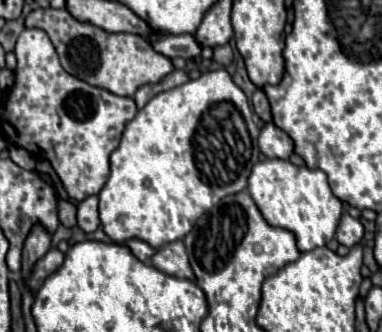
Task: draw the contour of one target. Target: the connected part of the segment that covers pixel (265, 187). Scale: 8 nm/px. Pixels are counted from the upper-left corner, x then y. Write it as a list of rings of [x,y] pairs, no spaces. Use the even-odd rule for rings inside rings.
[[[264,159],[252,169],[248,179],[248,193],[270,225],[284,227],[296,235],[298,249],[302,253],[324,247],[334,239],[342,219],[342,201],[334,197],[328,185],[328,177],[320,169],[296,167],[282,159]]]

